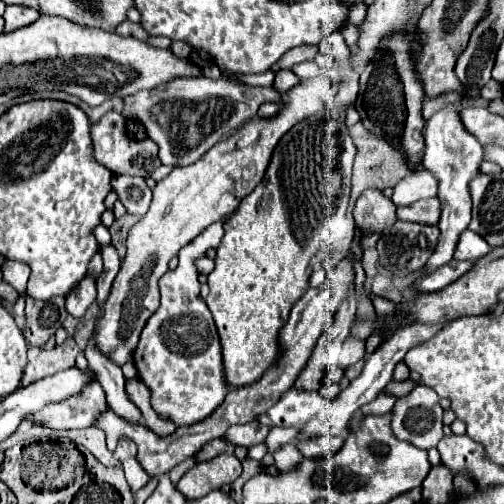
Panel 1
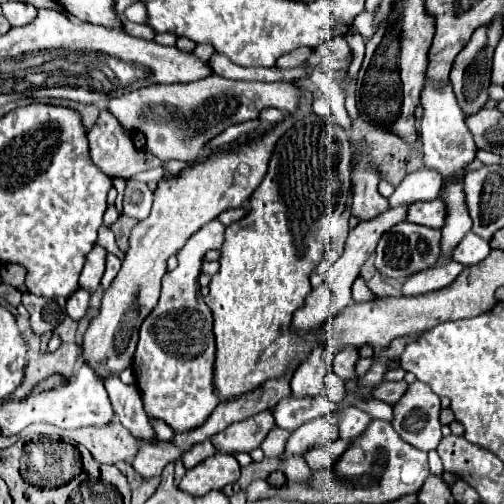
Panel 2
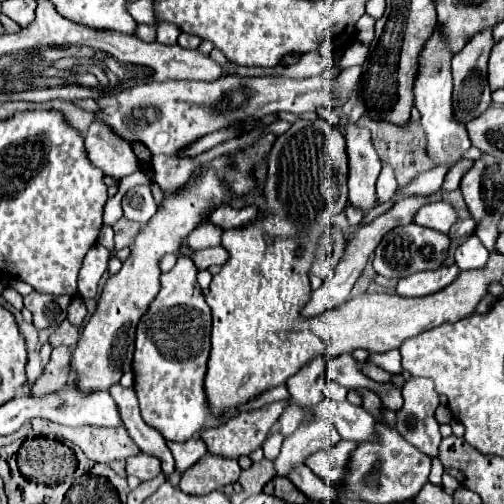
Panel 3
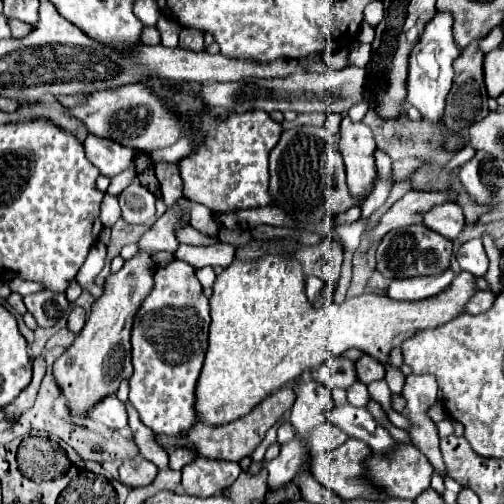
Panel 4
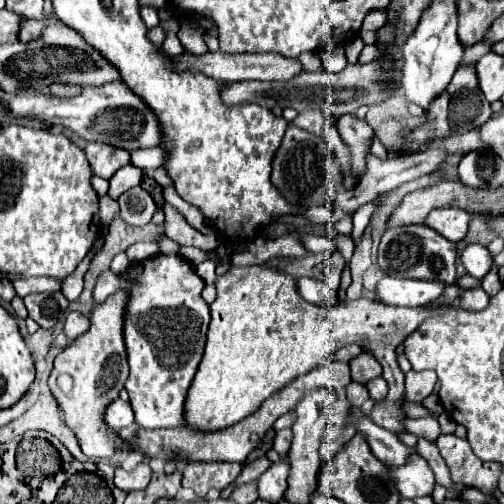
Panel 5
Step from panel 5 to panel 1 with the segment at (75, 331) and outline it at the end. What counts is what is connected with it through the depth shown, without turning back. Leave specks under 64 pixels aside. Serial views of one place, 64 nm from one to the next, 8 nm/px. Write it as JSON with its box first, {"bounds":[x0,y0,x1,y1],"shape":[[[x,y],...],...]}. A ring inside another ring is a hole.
{"bounds":[66,276,96,318],"shape":[[[92,276],[82,278],[82,282],[78,286],[74,286],[70,290],[70,294],[66,296],[66,310],[70,316],[74,318],[82,318],[86,308],[96,300],[96,280]]]}

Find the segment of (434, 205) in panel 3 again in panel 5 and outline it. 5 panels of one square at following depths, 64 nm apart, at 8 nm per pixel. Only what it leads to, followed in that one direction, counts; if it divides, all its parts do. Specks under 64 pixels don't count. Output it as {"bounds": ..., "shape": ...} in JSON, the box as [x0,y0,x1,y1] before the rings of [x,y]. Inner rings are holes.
{"bounds":[426,208,468,242],"shape":[[[438,208],[428,214],[426,224],[450,242],[458,242],[468,230],[468,212],[462,208]]]}

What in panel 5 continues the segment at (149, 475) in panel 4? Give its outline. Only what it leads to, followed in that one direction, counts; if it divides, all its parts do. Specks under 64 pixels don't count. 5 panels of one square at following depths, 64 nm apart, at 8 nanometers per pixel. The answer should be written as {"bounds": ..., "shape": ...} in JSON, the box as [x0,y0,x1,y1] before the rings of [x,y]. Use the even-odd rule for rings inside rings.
{"bounds":[114,462,152,492],"shape":[[[142,462],[138,464],[134,470],[124,470],[124,468],[116,468],[116,478],[114,478],[114,484],[126,492],[132,492],[132,490],[142,490],[150,484],[150,478],[152,478],[152,468],[148,466],[148,462]]]}

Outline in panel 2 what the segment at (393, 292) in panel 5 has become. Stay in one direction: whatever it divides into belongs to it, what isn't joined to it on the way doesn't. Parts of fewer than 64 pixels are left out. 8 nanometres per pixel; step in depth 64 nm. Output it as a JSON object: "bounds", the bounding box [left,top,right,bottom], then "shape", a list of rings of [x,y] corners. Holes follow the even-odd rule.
{"bounds":[402,260,464,296],"shape":[[[450,260],[448,264],[418,272],[416,276],[408,278],[408,282],[402,288],[402,294],[404,296],[416,296],[416,294],[428,294],[428,292],[440,290],[440,288],[452,284],[462,270],[464,270],[464,266],[460,262]]]}

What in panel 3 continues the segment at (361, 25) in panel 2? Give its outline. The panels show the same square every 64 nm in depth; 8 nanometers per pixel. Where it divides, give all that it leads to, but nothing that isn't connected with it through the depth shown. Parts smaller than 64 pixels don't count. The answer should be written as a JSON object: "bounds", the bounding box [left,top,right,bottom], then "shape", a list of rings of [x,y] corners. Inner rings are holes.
{"bounds":[356,14,376,44],"shape":[[[364,14],[364,16],[358,20],[356,30],[358,30],[360,42],[364,42],[364,44],[372,42],[372,38],[374,38],[374,22],[376,22],[376,20],[374,20],[372,16],[368,16],[368,14]]]}

